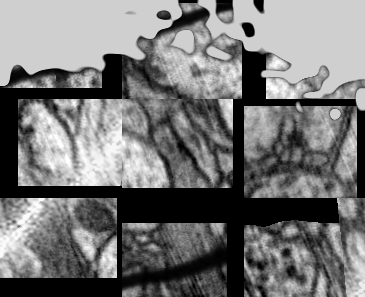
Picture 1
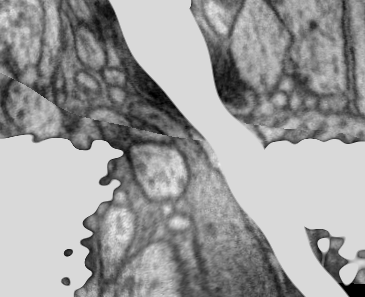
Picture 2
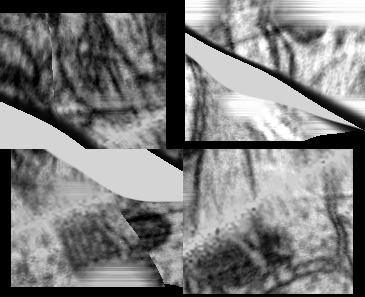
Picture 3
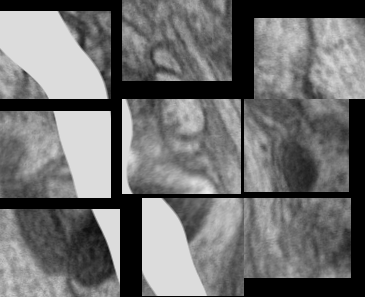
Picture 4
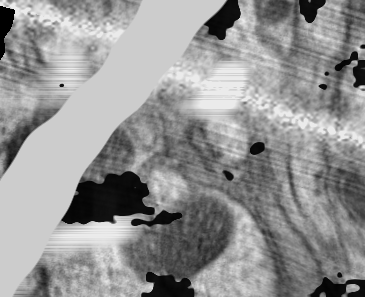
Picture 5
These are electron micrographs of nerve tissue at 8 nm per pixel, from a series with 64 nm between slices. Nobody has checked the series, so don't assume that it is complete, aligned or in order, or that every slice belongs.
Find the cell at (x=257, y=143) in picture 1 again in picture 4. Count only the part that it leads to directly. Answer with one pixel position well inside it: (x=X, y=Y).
(x=279, y=30)

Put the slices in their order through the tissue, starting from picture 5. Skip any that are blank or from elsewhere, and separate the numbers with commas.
5, 4, 3, 2, 1

